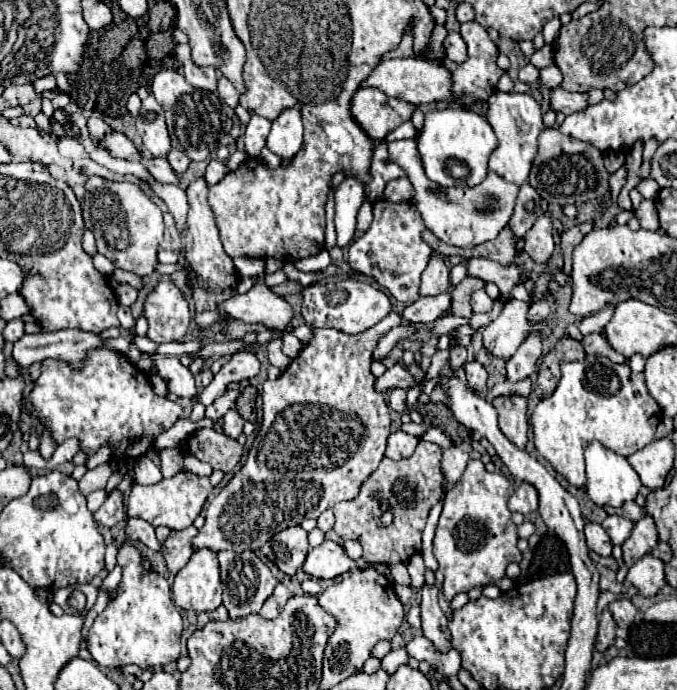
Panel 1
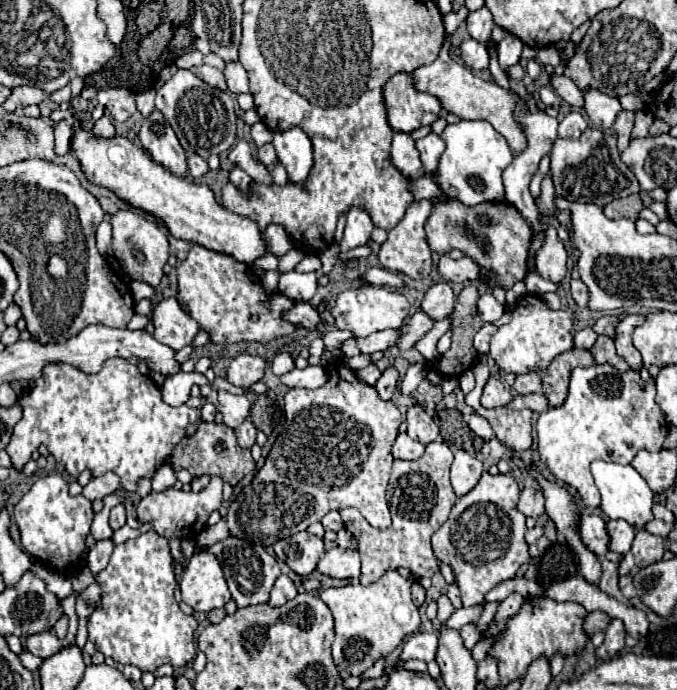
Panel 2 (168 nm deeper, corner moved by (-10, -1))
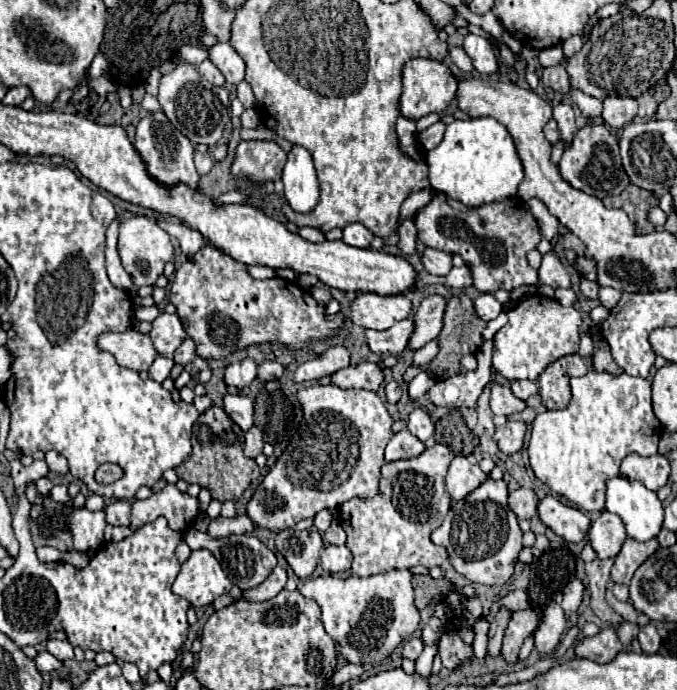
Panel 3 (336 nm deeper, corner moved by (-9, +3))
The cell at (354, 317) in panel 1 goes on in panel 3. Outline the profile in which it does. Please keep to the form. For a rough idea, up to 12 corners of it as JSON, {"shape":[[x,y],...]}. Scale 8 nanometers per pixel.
{"shape":[[358,294],[350,320],[362,328],[388,330],[408,318],[406,294]]}

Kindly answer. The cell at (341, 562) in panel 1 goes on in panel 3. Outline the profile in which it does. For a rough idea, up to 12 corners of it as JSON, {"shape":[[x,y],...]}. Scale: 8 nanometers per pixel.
{"shape":[[326,546],[320,566],[346,572],[352,566],[348,546]]}

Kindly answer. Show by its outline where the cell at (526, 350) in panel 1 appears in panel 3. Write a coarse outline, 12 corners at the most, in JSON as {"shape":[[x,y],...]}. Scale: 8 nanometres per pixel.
{"shape":[[514,380],[512,392],[520,400],[538,392],[532,380]]}

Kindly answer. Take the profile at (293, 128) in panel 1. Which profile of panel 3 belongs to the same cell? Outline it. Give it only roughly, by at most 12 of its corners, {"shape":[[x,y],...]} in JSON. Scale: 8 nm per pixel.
{"shape":[[298,144],[282,174],[284,198],[296,212],[318,202],[310,152]]}

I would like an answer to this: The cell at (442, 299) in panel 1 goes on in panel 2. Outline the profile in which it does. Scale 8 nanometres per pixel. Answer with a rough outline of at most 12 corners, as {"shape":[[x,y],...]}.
{"shape":[[421,310],[399,330],[395,348],[411,350],[435,322]]}

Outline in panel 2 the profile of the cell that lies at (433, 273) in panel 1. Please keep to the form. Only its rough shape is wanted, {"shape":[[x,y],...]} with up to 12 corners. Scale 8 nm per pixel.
{"shape":[[447,282],[427,290],[419,306],[431,320],[451,316],[455,296]]}

